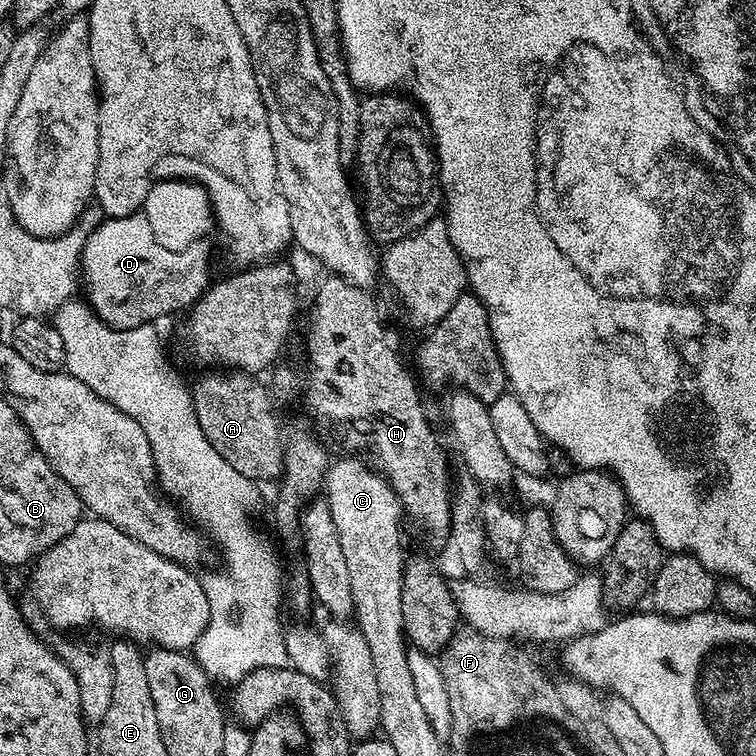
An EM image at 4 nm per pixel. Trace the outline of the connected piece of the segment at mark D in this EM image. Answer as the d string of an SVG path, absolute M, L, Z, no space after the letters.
M143 211L134 212L131 216L101 219L88 234L80 258L79 279L82 281L82 292L88 295L88 307L95 312L98 319L114 328L152 324L158 321L156 319L159 316L168 316L171 312L183 313L191 309L210 287L208 271L212 268L212 248L208 244L209 241L203 239L175 252L158 246Z

